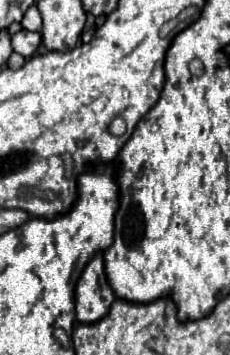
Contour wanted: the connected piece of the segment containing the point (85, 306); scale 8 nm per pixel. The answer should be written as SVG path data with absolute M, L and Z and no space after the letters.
M96 254L76 284L76 320L80 324L98 322L108 314L114 300L116 296L106 282L102 254Z

